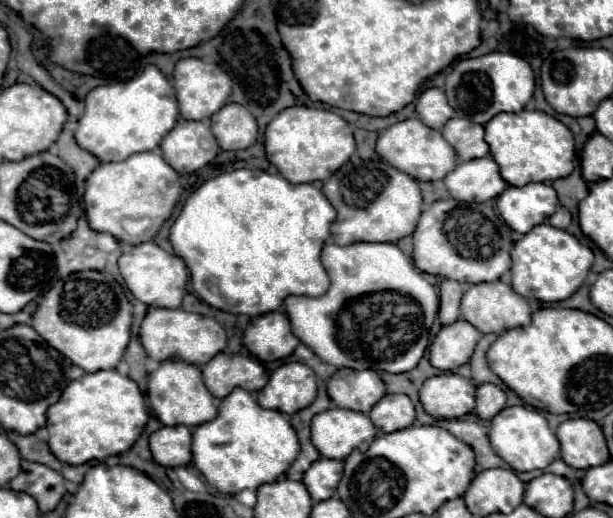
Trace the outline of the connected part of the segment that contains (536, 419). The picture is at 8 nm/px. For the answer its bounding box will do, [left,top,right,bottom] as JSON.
[489,406,559,472]

